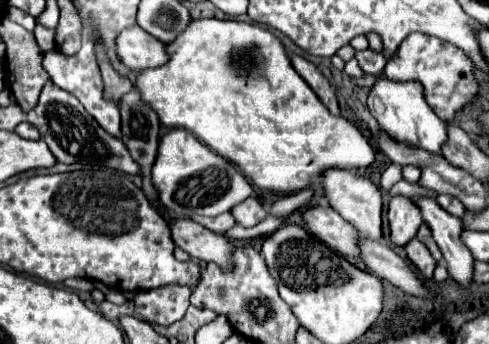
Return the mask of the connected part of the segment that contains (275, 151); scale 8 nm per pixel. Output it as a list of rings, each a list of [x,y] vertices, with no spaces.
[[[200,18],[192,20],[166,48],[170,54],[168,64],[140,72],[136,88],[144,100],[156,108],[164,126],[194,132],[210,150],[236,164],[256,188],[292,194],[312,186],[312,182],[330,168],[356,170],[368,168],[374,162],[374,150],[362,132],[344,116],[330,114],[304,78],[292,68],[280,40],[268,30],[238,20]]]

